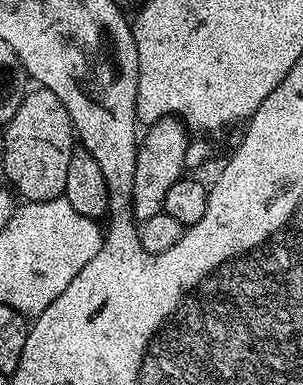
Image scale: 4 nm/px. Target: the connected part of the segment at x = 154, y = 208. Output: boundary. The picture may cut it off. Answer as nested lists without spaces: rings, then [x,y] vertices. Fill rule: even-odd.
[[[168,116],[144,129],[137,145],[137,161],[133,175],[133,219],[140,222],[155,218],[163,212],[163,198],[175,182],[186,175],[187,148],[191,136],[184,124],[176,116]]]

